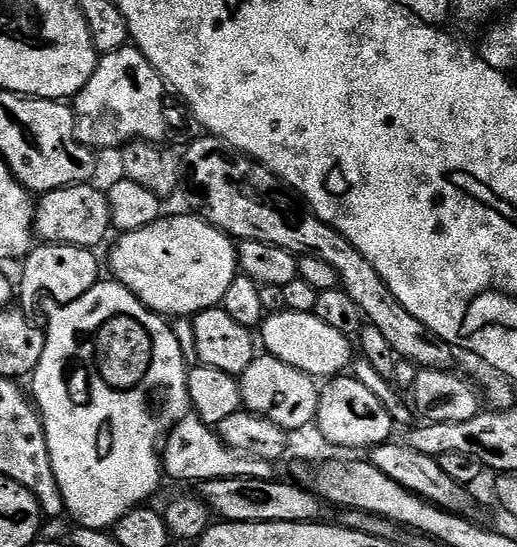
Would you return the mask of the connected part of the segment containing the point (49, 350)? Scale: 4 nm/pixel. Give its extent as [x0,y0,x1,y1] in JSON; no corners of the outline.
[30,281,190,530]

